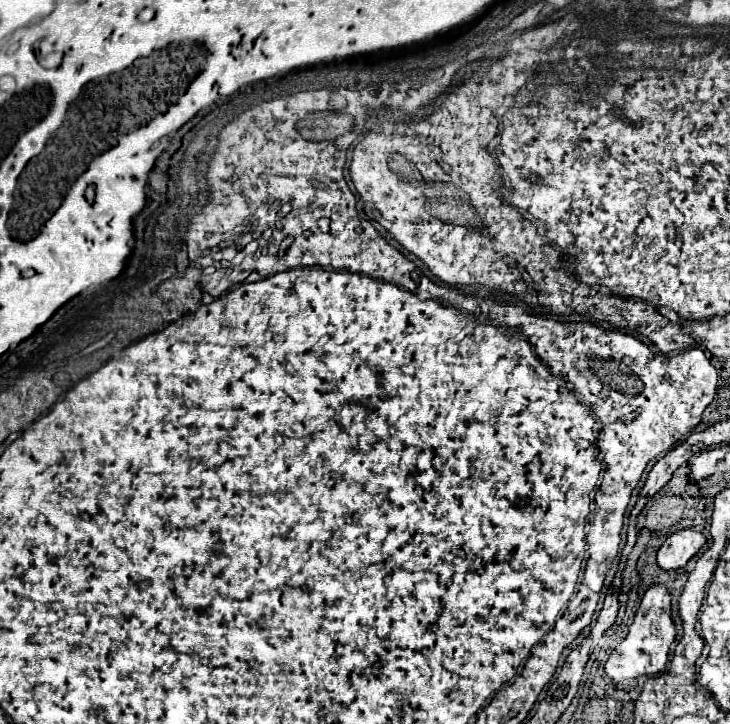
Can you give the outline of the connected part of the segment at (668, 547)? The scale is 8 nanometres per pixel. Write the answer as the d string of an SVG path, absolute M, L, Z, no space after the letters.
M693 528L679 530L679 532L667 536L665 544L659 548L657 564L663 570L683 568L705 546L705 542L707 542L707 538Z

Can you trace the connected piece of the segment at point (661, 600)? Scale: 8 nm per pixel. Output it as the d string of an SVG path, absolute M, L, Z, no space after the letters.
M655 584L645 592L629 632L625 634L623 640L619 640L617 648L611 652L609 660L605 662L607 676L617 682L623 682L623 680L631 680L639 676L653 676L653 674L663 672L667 664L669 648L675 636L677 632L675 632L675 624L671 618L671 592L663 584Z

